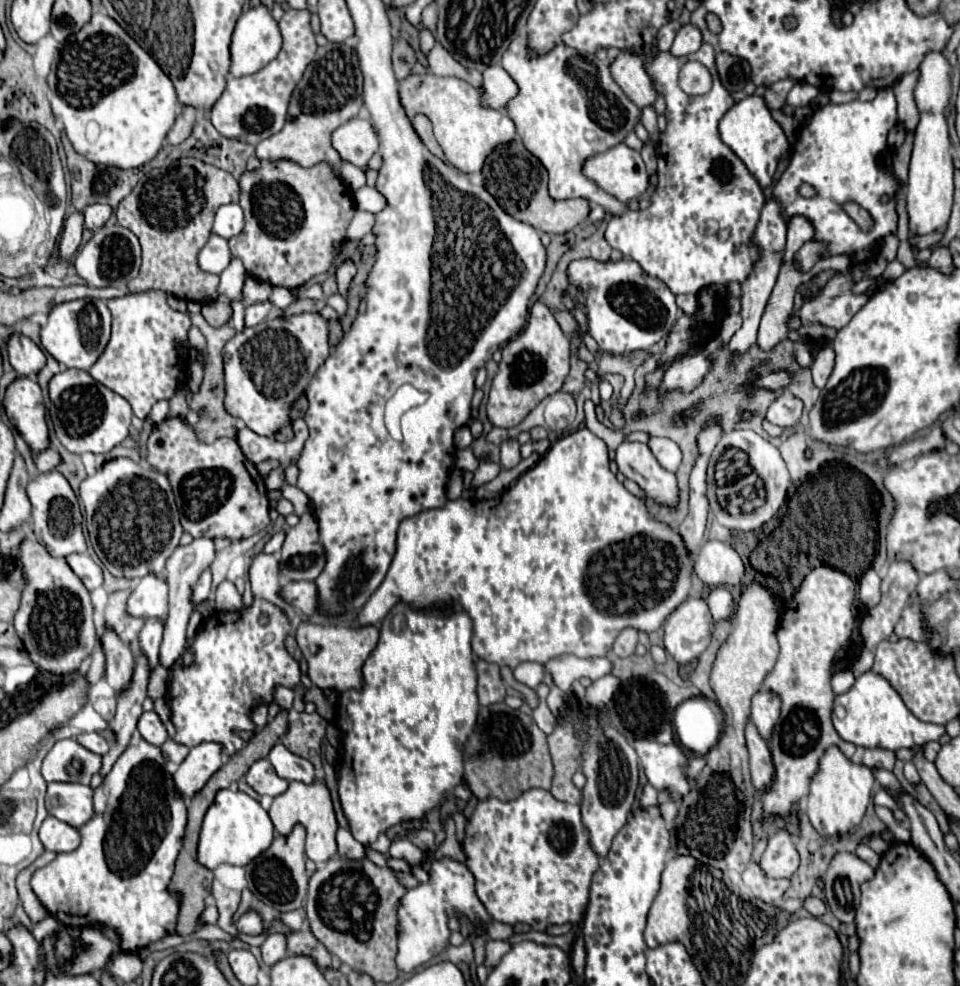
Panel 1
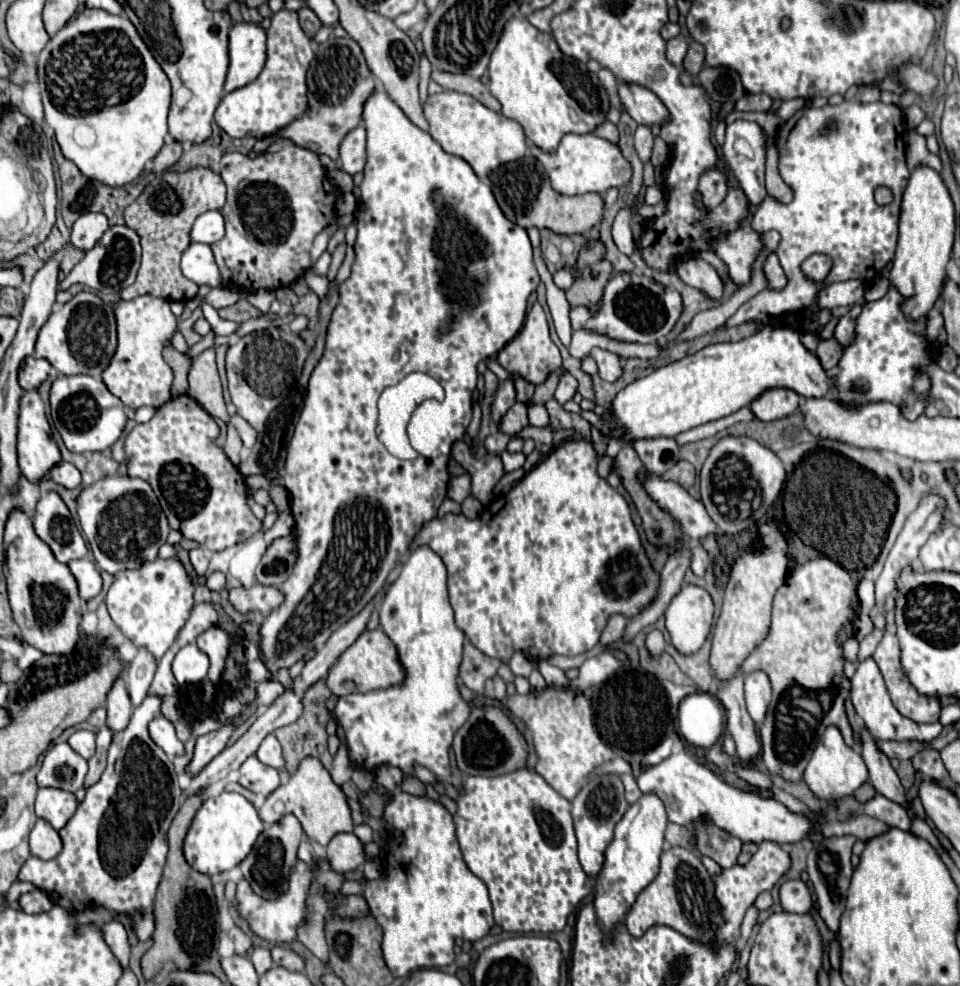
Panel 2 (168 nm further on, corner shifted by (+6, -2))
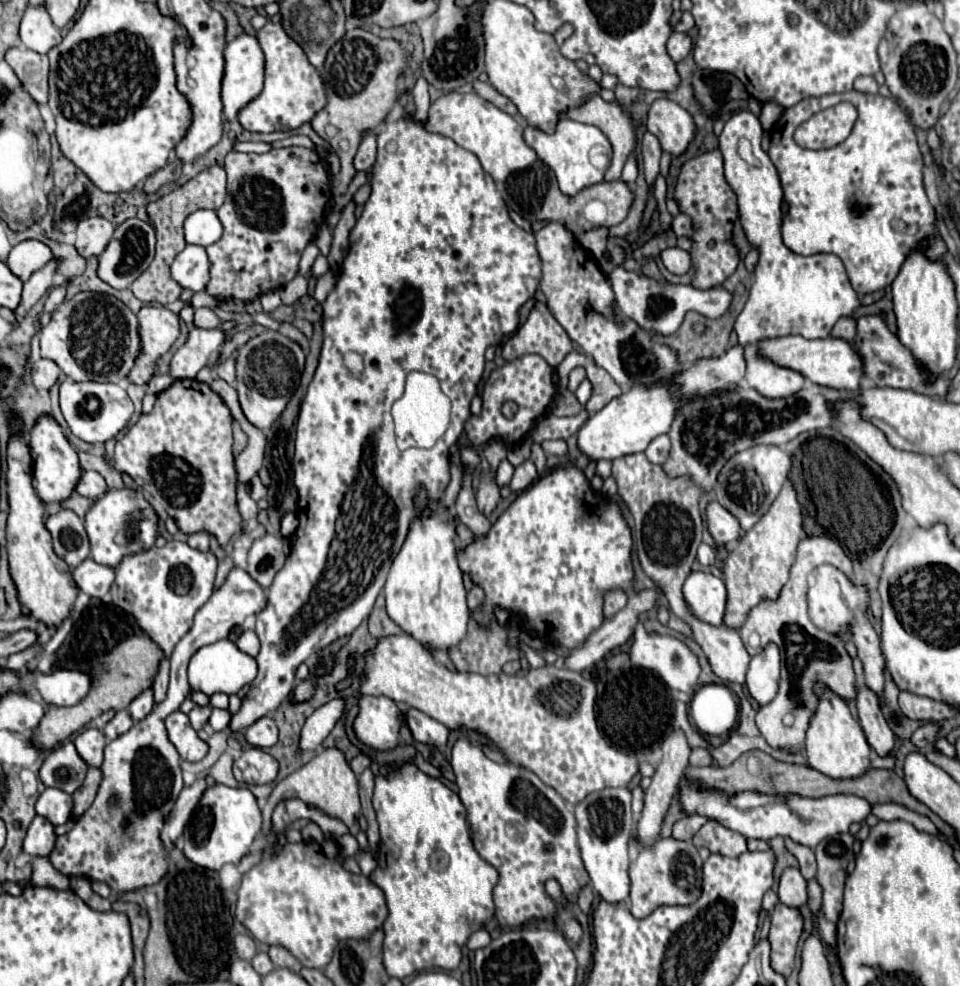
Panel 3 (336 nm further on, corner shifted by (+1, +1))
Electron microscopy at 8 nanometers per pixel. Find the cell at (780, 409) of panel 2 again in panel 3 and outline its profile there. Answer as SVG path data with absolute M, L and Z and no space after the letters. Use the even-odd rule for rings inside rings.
M749 110L733 114L725 122L723 132L719 134L719 150L725 162L725 178L731 190L737 194L739 222L751 246L759 252L759 260L755 264L755 274L753 274L753 286L749 290L745 308L735 320L735 332L745 352L747 384L757 392L765 394L767 398L787 398L789 394L801 390L801 386L805 384L805 376L799 374L797 370L781 368L773 360L765 358L759 352L759 342L789 334L801 334L807 339L827 338L833 330L833 324L841 316L853 314L861 306L861 300L853 290L853 286L849 284L843 262L835 254L801 256L791 252L783 244L781 240L783 188L773 162L761 150L761 138L763 138L763 128L759 124L759 118ZM741 138L747 138L751 142L751 150L757 164L749 164L739 156ZM799 298L805 298L803 304Z

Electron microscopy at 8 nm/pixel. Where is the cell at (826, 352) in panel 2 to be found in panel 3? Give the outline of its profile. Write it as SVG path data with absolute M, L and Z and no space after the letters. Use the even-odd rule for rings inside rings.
M843 316L837 320L837 324L833 326L831 336L837 338L845 338L845 340L853 340L857 334L857 320L853 316Z

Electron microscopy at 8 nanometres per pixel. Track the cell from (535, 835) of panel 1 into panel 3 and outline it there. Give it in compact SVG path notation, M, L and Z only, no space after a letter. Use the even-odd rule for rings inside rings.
M459 738L453 744L451 766L455 772L455 784L459 788L459 798L467 808L467 822L473 830L473 840L477 852L485 862L489 862L499 872L499 882L493 888L493 902L495 902L495 918L501 926L521 926L531 918L545 920L545 914L553 910L553 902L545 898L545 890L541 890L541 882L545 878L557 878L561 886L565 886L565 894L577 900L579 890L589 884L587 870L583 866L579 846L577 846L577 830L575 830L575 816L565 800L545 782L541 782L533 772L521 770L513 764L497 764L489 760L481 746L469 742L469 738ZM551 844L553 850L545 850Z

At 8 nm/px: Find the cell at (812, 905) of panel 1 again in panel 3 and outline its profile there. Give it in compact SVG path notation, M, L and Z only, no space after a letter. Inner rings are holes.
M785 868L779 880L779 900L787 906L801 906L807 898L807 882L799 868Z

